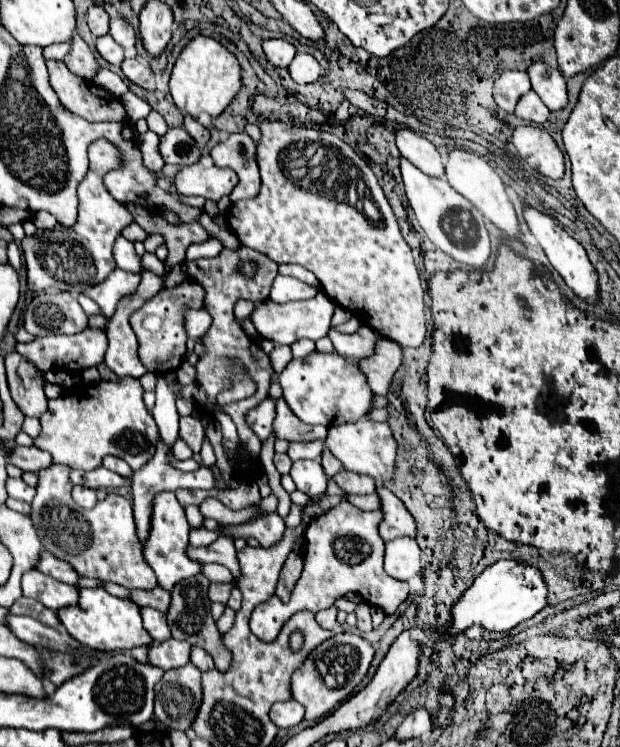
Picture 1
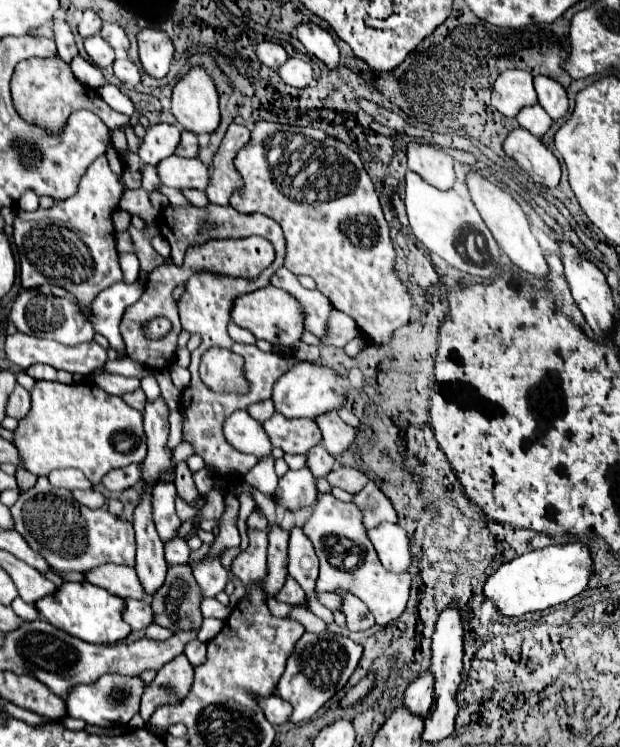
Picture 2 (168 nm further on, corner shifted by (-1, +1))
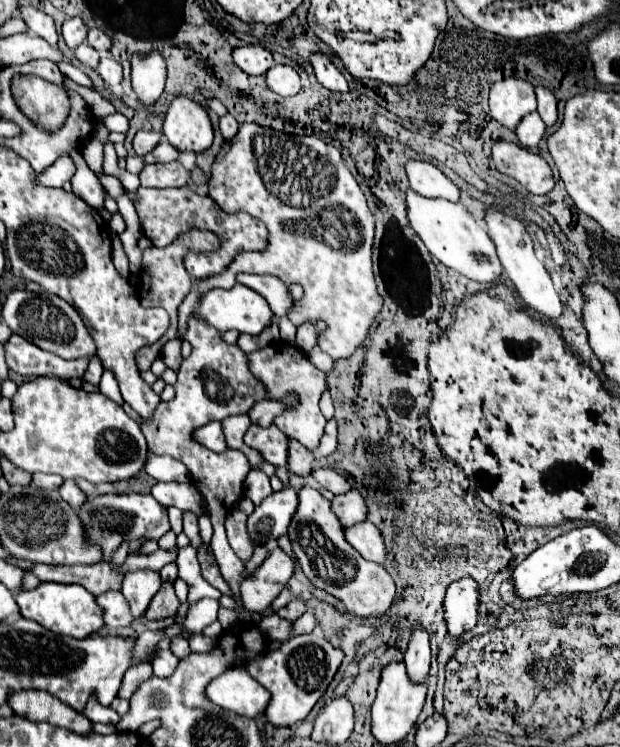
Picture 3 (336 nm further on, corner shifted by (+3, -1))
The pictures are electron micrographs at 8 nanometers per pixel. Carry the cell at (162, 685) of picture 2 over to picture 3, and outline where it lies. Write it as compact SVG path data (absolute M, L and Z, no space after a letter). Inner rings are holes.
M156 650L150 666L152 670L156 672L156 676L160 678L166 678L170 676L174 670L176 670L176 664L178 664L178 658L170 652L170 650Z

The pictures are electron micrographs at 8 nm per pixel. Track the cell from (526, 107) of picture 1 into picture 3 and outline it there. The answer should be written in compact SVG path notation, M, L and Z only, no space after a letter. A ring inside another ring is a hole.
M532 112L532 114L524 116L522 122L516 128L516 136L518 136L518 142L520 142L522 148L538 146L544 132L546 132L546 124L540 120L538 112Z

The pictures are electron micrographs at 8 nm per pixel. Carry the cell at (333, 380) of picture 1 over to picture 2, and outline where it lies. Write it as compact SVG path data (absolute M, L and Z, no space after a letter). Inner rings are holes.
M296 362L290 366L286 374L282 374L272 392L272 400L276 406L276 412L288 416L288 418L318 418L320 414L326 414L328 410L338 410L346 404L346 386L342 384L342 376L324 364L314 362Z

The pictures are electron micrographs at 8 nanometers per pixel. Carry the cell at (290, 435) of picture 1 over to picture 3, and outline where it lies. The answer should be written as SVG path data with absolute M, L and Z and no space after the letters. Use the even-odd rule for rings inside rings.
M274 424L268 428L260 428L260 426L250 426L246 436L244 436L246 446L250 446L252 450L260 452L260 456L272 464L272 466L286 466L286 458L288 458L288 440L286 434L280 432Z

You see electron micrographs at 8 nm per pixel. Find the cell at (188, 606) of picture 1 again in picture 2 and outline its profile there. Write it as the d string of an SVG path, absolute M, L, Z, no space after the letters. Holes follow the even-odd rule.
M170 566L164 586L152 596L152 610L156 624L176 632L194 630L202 626L202 590L192 576L190 566Z

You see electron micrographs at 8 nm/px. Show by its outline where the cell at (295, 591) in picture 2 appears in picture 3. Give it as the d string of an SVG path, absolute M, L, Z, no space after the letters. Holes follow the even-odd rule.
M292 600L290 604L286 604L284 608L280 608L276 614L280 616L280 618L284 618L284 620L298 620L302 614L306 612L306 602L302 602L302 600Z

